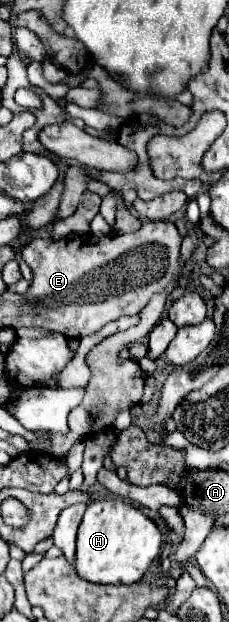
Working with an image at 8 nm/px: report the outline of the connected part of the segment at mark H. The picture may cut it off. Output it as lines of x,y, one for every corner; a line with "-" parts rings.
114,498
90,502
76,540
74,568
82,580
94,584
134,584
158,558
162,548
162,534
156,524
128,502

